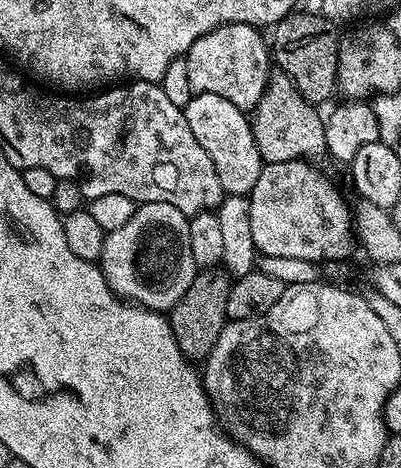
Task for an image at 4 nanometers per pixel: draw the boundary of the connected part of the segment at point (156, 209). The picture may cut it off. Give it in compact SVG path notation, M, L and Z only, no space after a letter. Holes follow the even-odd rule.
M156 201L155 203L138 204L135 215L131 215L130 221L123 223L123 227L119 227L115 231L105 234L105 242L103 243L103 251L101 252L101 260L99 262L101 274L107 279L107 283L113 288L114 293L118 297L133 302L134 305L141 305L144 309L155 309L158 311L169 311L175 303L179 303L179 299L183 299L183 291L187 291L187 287L191 287L191 279L196 275L198 267L195 259L191 259L191 231L189 230L189 217L183 211L179 211L179 207L171 207L171 203L163 203ZM149 221L159 221L159 223L169 223L173 229L169 235L169 243L175 243L173 247L181 249L181 257L183 259L173 259L173 261L183 261L181 265L181 275L175 283L175 289L169 289L169 293L157 293L151 291L149 287L145 287L141 281L135 279L135 271L133 271L133 251L137 245L137 233L149 223Z

